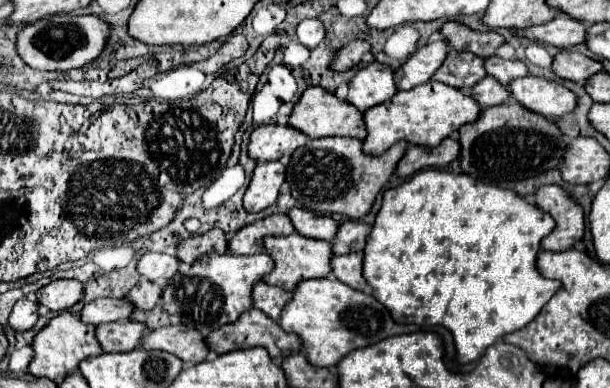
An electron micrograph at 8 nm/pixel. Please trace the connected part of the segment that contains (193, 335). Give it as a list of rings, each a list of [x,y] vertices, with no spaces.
[[[163,326],[151,330],[147,336],[143,336],[143,346],[153,350],[167,350],[179,356],[187,366],[207,360],[211,352],[207,348],[205,336],[199,330],[187,326]]]

